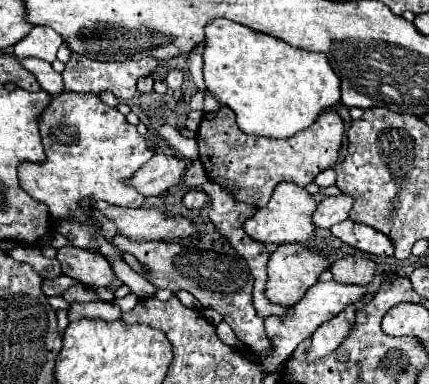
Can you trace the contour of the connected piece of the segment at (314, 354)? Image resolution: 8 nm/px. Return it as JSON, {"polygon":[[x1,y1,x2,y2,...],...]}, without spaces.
{"polygon":[[348,305,348,309,342,309,342,313,338,313,338,317,324,321,324,325,320,325,316,333,312,333,308,347,308,361,316,361,332,353,342,343,342,339,348,335,354,323,354,311,356,307]]}

